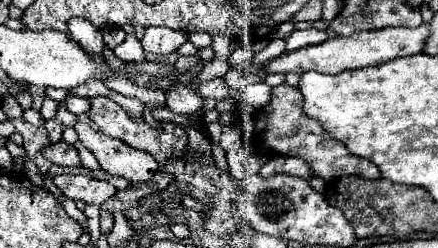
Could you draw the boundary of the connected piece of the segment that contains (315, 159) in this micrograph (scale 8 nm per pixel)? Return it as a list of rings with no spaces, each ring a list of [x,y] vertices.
[[[286,83],[272,87],[272,99],[270,103],[260,111],[256,117],[256,135],[260,135],[260,141],[264,147],[272,149],[274,153],[284,153],[290,157],[300,157],[304,159],[314,175],[330,181],[342,175],[360,175],[366,179],[378,179],[380,171],[374,163],[354,157],[346,151],[346,147],[340,141],[334,141],[318,121],[306,117],[302,113],[302,95],[298,93],[296,87],[290,87]]]

